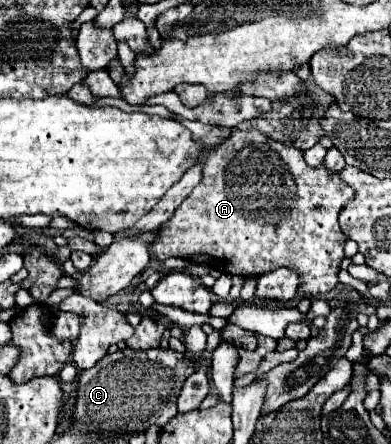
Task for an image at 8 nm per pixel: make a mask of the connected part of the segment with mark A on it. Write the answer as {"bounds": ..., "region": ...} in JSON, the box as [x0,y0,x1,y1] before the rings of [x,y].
{"bounds":[150,129,354,297],"region":[[[256,129],[234,133],[226,143],[210,151],[208,161],[204,163],[204,177],[194,187],[194,191],[180,203],[172,219],[166,221],[158,239],[150,245],[158,261],[168,257],[184,257],[192,263],[208,265],[220,269],[228,275],[262,275],[274,267],[292,267],[300,273],[300,297],[320,297],[328,293],[336,283],[340,271],[340,261],[344,257],[346,235],[338,225],[338,213],[350,201],[354,191],[338,179],[338,173],[326,167],[308,167],[302,159],[302,151],[286,147],[274,139],[266,139]]]}

